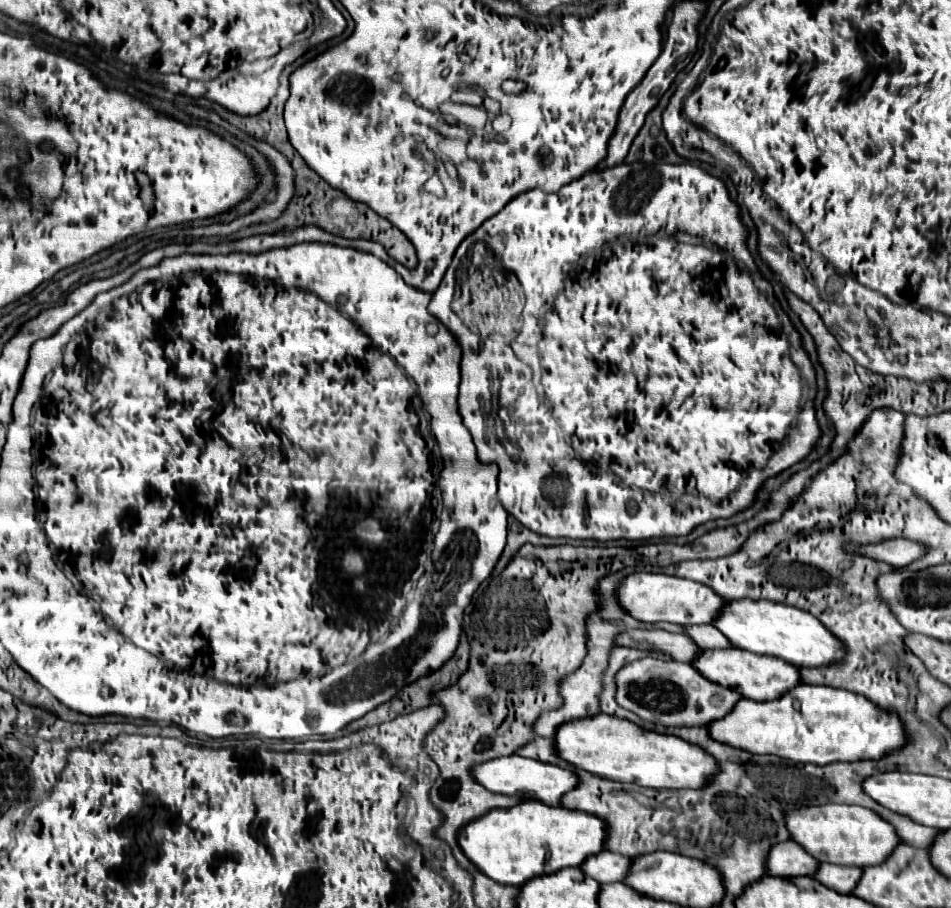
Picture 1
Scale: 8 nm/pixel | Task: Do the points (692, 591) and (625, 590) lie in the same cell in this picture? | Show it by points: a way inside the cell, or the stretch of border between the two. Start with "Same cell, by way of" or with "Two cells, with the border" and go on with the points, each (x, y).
Same cell, by way of (649, 591)

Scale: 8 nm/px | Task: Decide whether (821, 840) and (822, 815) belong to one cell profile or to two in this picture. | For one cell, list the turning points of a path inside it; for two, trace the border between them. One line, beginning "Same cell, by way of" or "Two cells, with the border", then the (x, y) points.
Same cell, by way of (828, 830)

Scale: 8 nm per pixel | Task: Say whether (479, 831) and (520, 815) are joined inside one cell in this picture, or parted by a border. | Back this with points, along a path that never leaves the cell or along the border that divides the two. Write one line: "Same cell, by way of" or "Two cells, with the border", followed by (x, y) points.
Same cell, by way of (501, 832)

